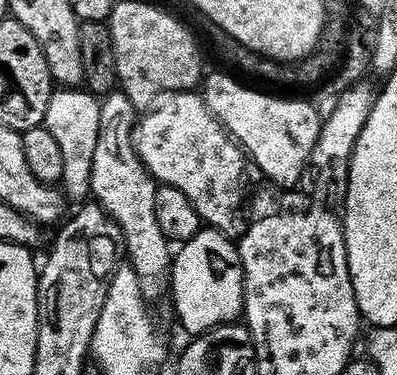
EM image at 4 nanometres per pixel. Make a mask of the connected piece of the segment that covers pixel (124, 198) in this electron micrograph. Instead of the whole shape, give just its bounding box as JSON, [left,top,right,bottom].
[91,89,172,294]

